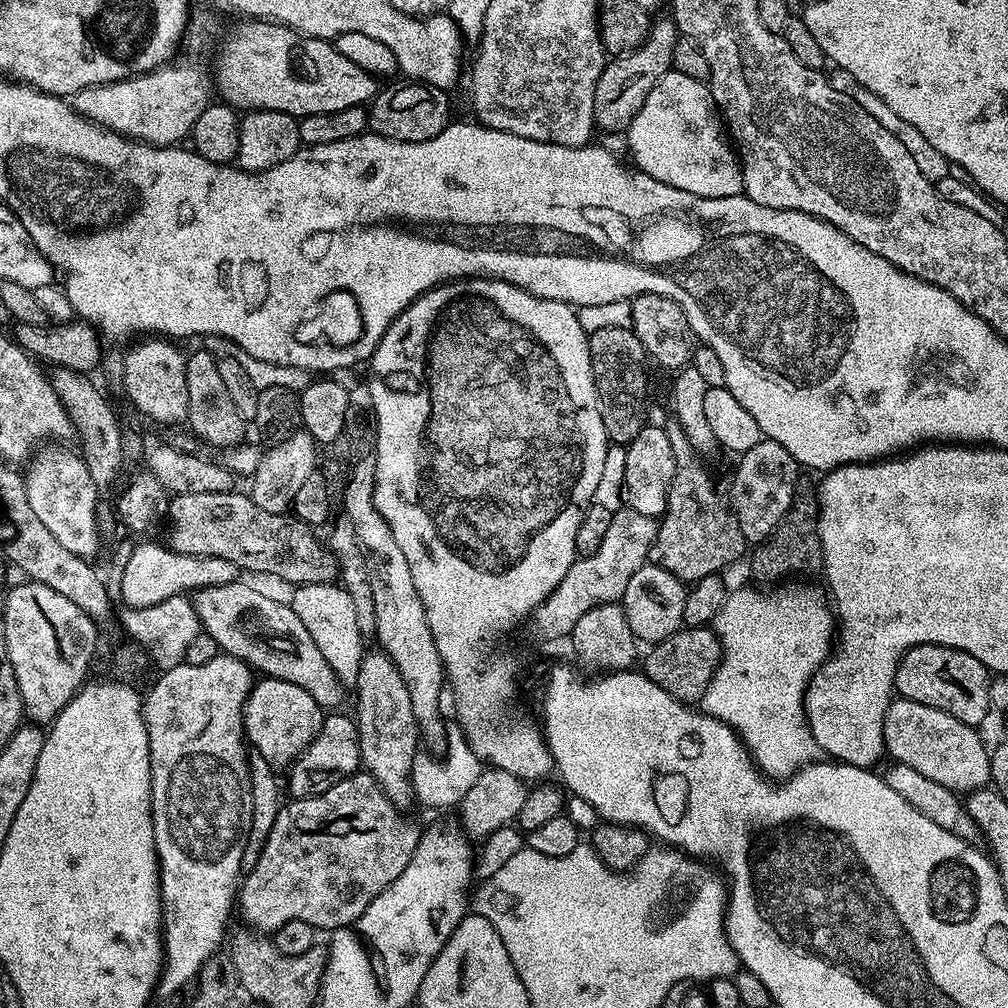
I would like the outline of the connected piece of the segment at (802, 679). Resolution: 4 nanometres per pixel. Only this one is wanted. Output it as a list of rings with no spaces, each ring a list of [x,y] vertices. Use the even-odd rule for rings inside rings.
[[[788,582],[767,590],[756,588],[729,591],[722,610],[718,610],[716,619],[710,625],[720,640],[720,666],[706,690],[702,708],[709,716],[735,728],[736,735],[765,776],[783,782],[806,765],[821,759],[820,747],[810,734],[804,713],[804,691],[808,689],[808,681],[813,674],[834,651],[838,620],[825,593],[811,588],[808,582]]]

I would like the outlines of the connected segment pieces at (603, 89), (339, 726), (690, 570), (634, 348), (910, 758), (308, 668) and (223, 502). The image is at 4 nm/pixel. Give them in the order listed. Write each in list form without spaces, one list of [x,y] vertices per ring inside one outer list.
[[[675,20],[651,21],[648,37],[632,52],[624,56],[613,56],[605,63],[602,74],[598,78],[598,86],[594,86],[594,122],[596,128],[604,132],[624,132],[634,122],[638,110],[642,110],[642,102],[646,102],[646,94],[654,90],[654,86],[672,68],[672,51],[678,39]]]
[[[340,714],[325,715],[322,730],[318,730],[314,742],[310,742],[310,746],[306,746],[304,753],[296,757],[287,769],[289,772],[286,788],[287,791],[288,788],[292,791],[293,797],[317,796],[330,790],[330,786],[334,786],[346,777],[361,771],[360,735],[356,729],[355,719],[351,715],[336,715]]]
[[[675,418],[669,419],[669,424],[663,425],[664,433],[670,438],[670,447],[674,450],[674,478],[668,487],[668,505],[663,516],[659,517],[656,537],[652,543],[651,563],[659,566],[662,570],[670,570],[674,578],[685,582],[695,582],[723,573],[723,568],[728,568],[740,555],[746,552],[746,541],[742,530],[736,521],[736,514],[731,507],[720,497],[708,468],[704,465],[705,457],[696,451],[696,448],[686,438],[682,426]]]
[[[609,326],[607,330],[594,330],[588,333],[588,345],[602,426],[606,426],[606,434],[611,443],[626,446],[634,442],[634,438],[638,438],[638,434],[646,426],[644,415],[648,412],[650,361],[642,342],[638,342],[631,328]]]
[[[903,698],[891,701],[886,710],[884,719],[884,747],[887,755],[897,764],[911,766],[918,770],[925,778],[946,786],[957,794],[967,794],[985,787],[992,779],[992,758],[989,745],[984,745],[984,740],[979,736],[977,729],[966,722],[958,722],[950,714],[938,710],[934,706],[926,706],[922,702],[914,702]]]
[[[244,582],[199,589],[194,603],[201,629],[218,642],[221,653],[246,662],[249,668],[265,677],[302,686],[322,709],[339,709],[336,707],[344,700],[345,685],[330,670],[330,662],[322,658],[322,650],[310,638],[310,630],[302,626],[302,618],[294,614],[291,603],[284,601],[283,604]]]
[[[239,490],[219,492],[218,494],[186,494],[173,495],[166,508],[166,520],[172,525],[168,528],[167,547],[182,555],[209,556],[224,558],[234,562],[234,566],[245,573],[261,572],[264,576],[277,576],[291,586],[301,584],[331,584],[337,579],[337,564],[335,554],[327,543],[315,536],[313,529],[304,524],[294,514],[279,512],[270,514],[270,510],[262,510],[251,495],[244,496]]]

